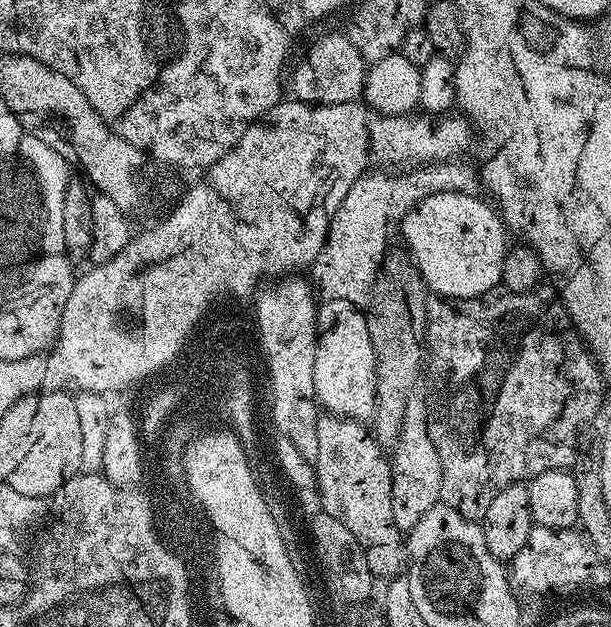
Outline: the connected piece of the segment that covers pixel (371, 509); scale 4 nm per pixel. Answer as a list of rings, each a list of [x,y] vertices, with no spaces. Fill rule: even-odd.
[[[333,415],[319,416],[318,422],[316,423],[316,439],[320,443],[320,451],[312,463],[316,474],[316,494],[318,493],[319,499],[322,500],[321,508],[325,510],[325,512],[331,513],[336,519],[340,519],[344,523],[344,527],[348,527],[348,531],[352,531],[352,535],[357,539],[358,545],[362,548],[364,555],[368,559],[368,567],[370,568],[371,574],[373,574],[375,578],[388,577],[388,579],[390,579],[393,578],[404,565],[404,533],[403,530],[396,527],[396,519],[392,515],[392,475],[390,474],[390,462],[387,454],[382,454],[385,453],[383,446],[379,445],[378,442],[374,440],[373,432],[371,432],[367,426],[365,429],[362,425],[365,424],[363,424],[361,420],[353,417],[335,417]]]

